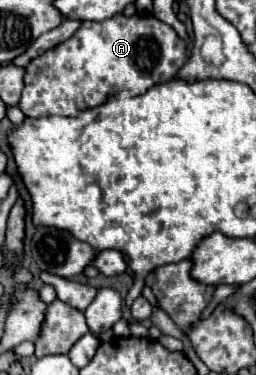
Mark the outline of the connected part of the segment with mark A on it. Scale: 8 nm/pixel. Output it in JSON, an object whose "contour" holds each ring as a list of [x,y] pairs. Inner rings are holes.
{"contour":[[[113,16],[103,22],[83,22],[79,32],[73,34],[67,42],[47,50],[43,56],[37,56],[29,62],[25,70],[25,88],[19,102],[19,108],[29,118],[47,118],[47,116],[77,116],[83,110],[95,108],[107,102],[111,96],[123,92],[127,96],[145,94],[149,88],[161,82],[169,82],[181,68],[181,40],[175,30],[157,20],[155,16]]]}

